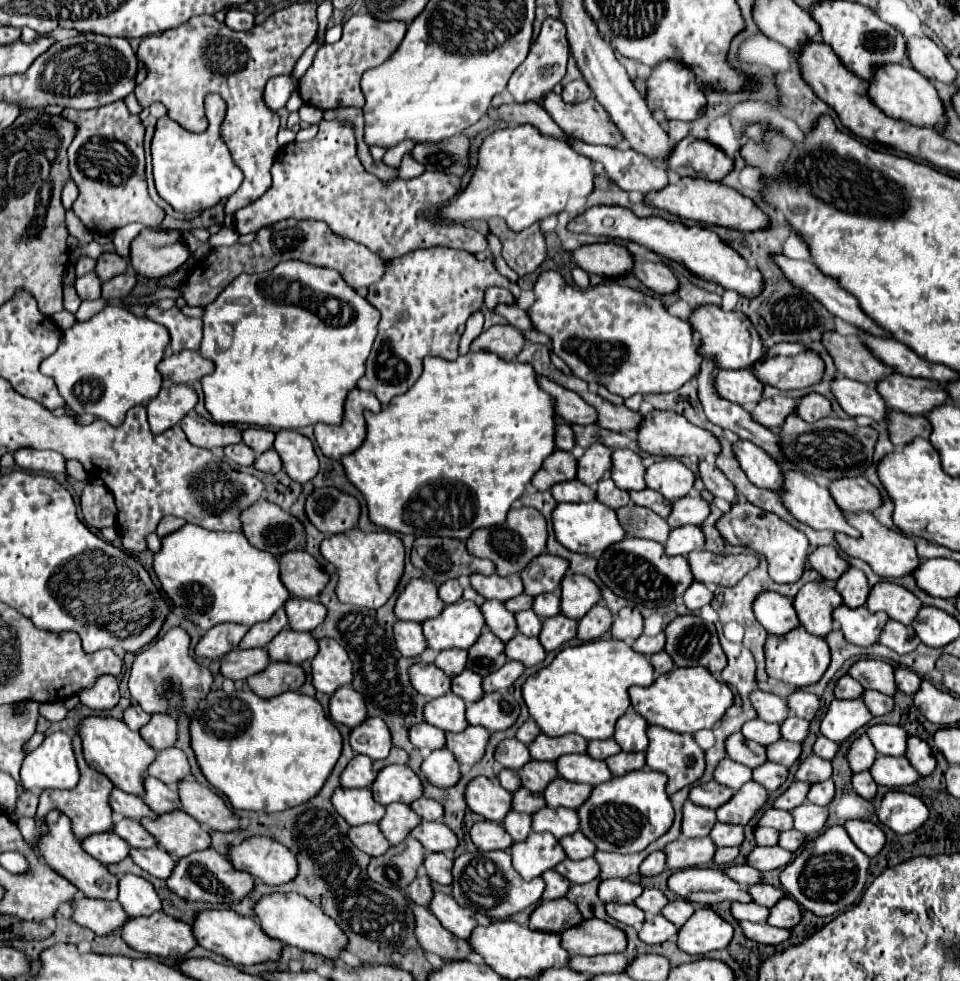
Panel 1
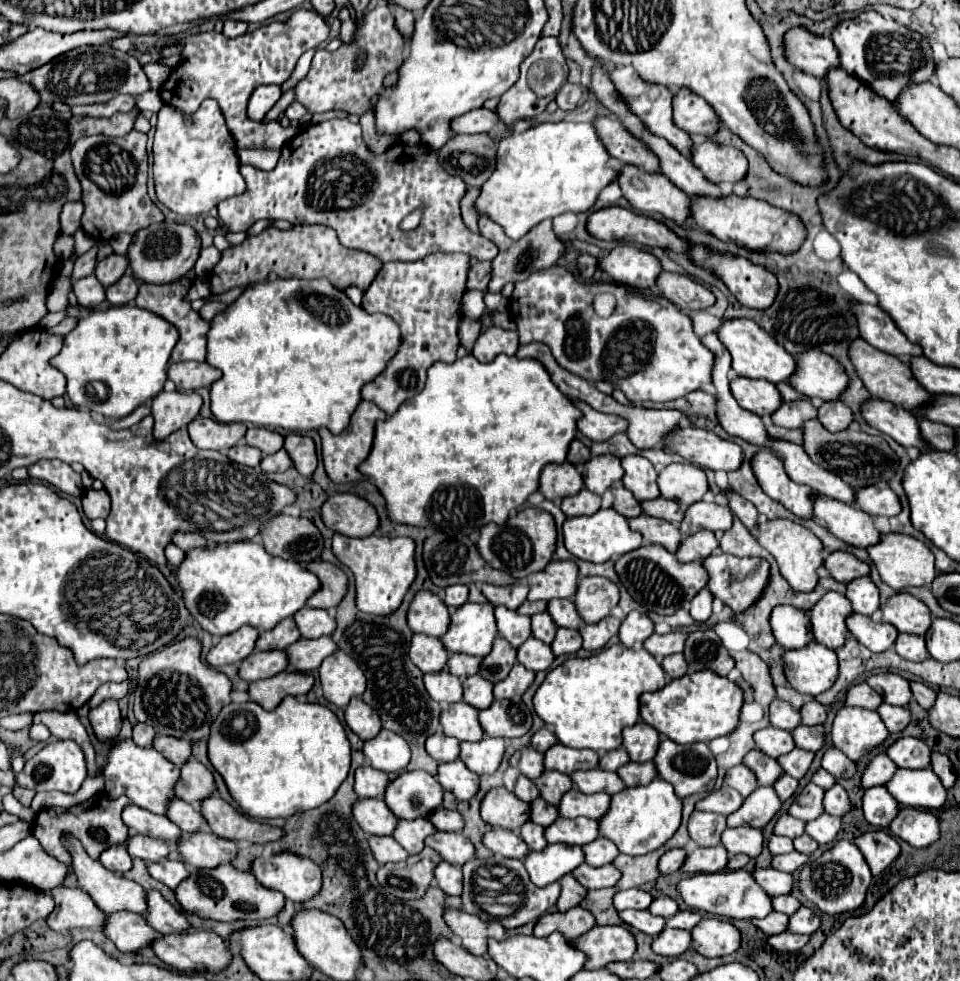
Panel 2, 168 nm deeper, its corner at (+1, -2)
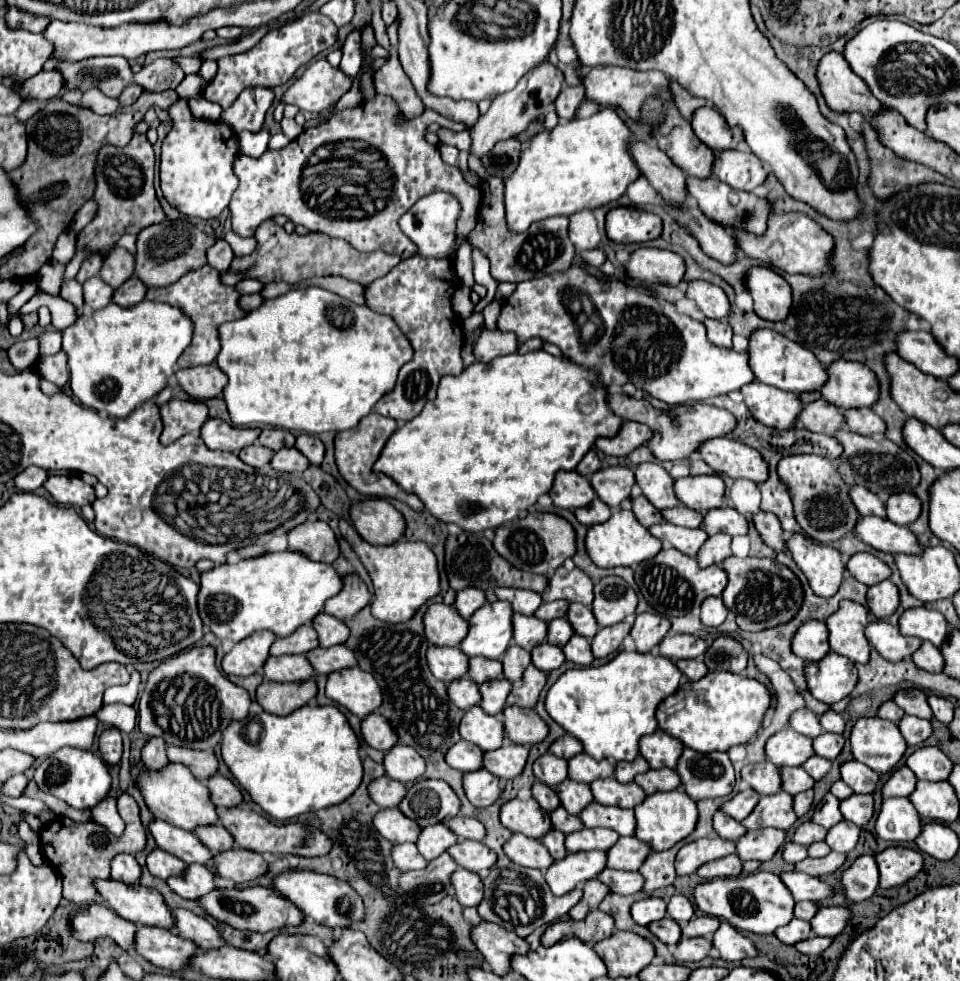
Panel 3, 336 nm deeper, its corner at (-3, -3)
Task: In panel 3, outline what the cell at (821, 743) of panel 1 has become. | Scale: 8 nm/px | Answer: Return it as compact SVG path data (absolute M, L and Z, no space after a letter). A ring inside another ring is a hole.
M848 761L840 767L842 773L842 781L848 783L856 793L866 793L872 795L876 791L876 785L880 781L880 775L876 771L872 771L870 767L866 767L860 761Z

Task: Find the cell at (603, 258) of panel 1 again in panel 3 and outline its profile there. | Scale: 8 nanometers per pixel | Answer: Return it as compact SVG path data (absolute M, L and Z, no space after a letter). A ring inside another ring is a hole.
M654 247L636 249L626 269L632 279L668 285L680 285L686 273L684 259L678 253Z

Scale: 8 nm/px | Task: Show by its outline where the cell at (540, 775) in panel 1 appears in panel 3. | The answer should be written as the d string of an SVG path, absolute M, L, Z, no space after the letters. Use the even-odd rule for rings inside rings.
M566 779L564 783L560 783L558 787L554 787L554 791L560 797L562 807L570 815L578 815L580 809L588 807L594 801L594 795L592 795L590 787L584 785L584 783L576 783L572 779Z

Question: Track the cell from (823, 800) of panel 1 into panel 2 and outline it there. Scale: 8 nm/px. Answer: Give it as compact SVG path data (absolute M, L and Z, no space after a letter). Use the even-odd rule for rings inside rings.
M834 784L830 790L824 792L824 810L834 816L842 816L850 810L848 794L840 784Z

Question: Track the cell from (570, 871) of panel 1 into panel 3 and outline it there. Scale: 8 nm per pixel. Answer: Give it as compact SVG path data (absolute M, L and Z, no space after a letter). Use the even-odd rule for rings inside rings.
M604 869L598 879L606 883L614 893L620 895L634 895L642 891L644 877L640 873L628 873L628 871L616 871L616 869Z

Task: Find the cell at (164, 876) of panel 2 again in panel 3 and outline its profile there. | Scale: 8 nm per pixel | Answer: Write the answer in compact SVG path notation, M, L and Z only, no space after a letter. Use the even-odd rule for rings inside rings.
M188 865L188 873L184 877L172 877L168 879L168 885L172 891L176 891L184 899L200 899L212 889L218 889L216 875L210 867L204 865Z

